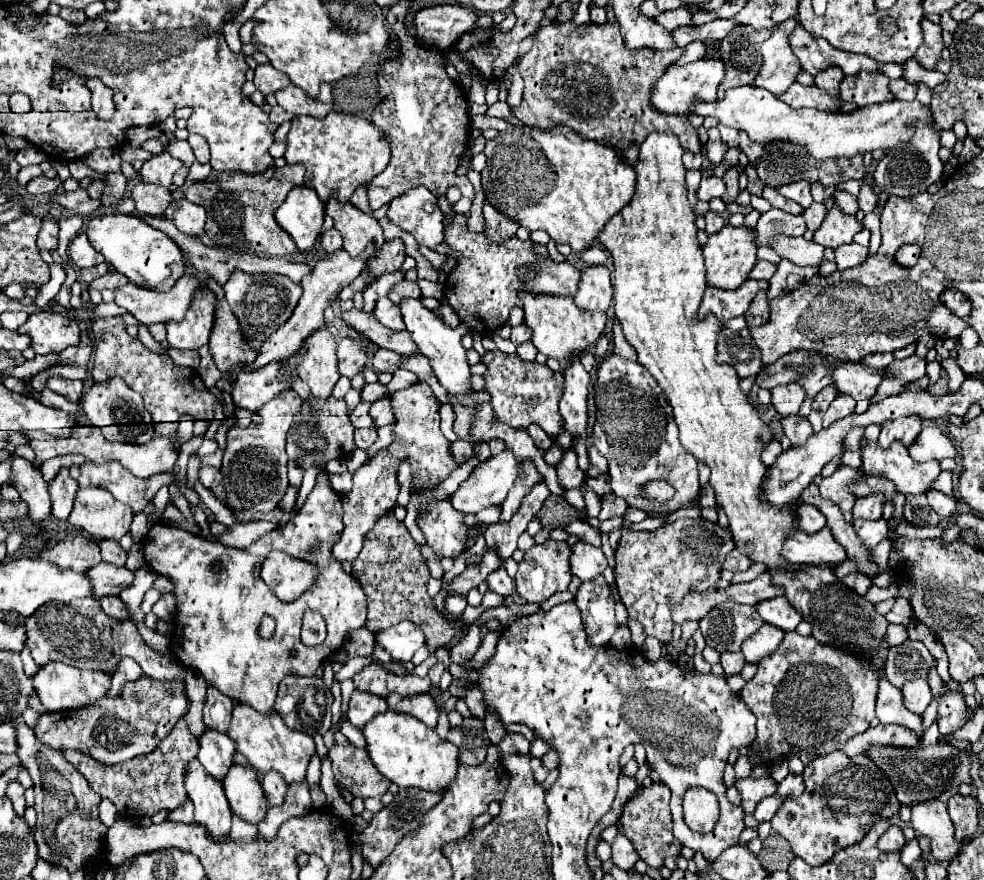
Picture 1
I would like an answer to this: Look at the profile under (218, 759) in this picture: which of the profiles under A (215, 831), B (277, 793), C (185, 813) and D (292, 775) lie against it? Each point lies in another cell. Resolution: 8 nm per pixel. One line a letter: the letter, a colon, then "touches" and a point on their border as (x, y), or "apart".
A: touches (207, 771)
B: apart
C: apart
D: touches (231, 739)

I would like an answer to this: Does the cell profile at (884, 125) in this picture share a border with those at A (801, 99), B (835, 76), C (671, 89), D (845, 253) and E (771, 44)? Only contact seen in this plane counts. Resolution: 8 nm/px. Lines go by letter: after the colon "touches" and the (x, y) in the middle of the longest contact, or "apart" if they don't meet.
A: touches (806, 108)
B: apart
C: touches (702, 101)
D: apart
E: touches (765, 89)

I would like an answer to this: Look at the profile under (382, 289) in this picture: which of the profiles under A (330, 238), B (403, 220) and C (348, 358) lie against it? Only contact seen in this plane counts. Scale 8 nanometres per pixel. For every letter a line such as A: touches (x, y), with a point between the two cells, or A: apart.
A: apart
B: apart
C: apart

